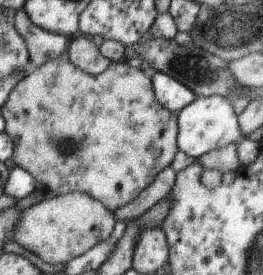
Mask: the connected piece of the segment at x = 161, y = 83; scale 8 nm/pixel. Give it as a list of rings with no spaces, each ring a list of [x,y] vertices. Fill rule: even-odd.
[[[152,70],[150,78],[153,82],[155,97],[169,111],[177,114],[183,107],[195,101],[195,93],[170,75]]]

